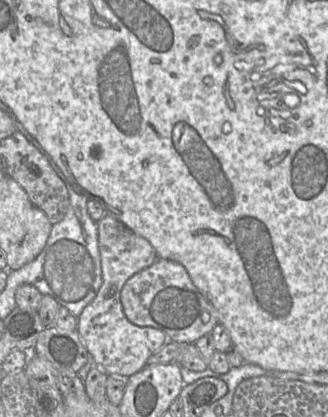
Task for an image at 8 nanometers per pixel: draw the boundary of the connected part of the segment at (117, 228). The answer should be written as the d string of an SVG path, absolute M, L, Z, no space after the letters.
M110 213L96 223L103 282L93 301L77 317L76 331L95 366L108 375L129 377L144 369L149 358L168 342L166 334L161 330L152 326L138 326L128 320L120 299L126 281L153 264L158 259L157 253L147 239L126 227Z

